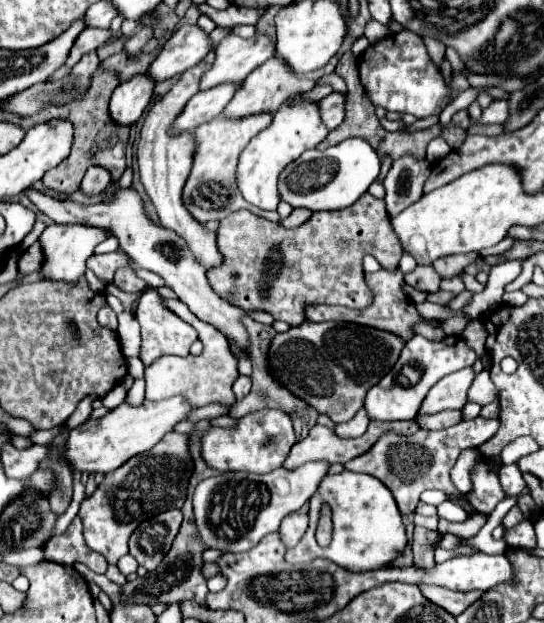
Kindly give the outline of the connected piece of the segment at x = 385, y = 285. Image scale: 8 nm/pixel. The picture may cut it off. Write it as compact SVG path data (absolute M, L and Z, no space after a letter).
M377 271L377 273L365 273L365 283L369 285L371 293L373 293L373 303L365 309L347 309L347 307L339 307L339 305L307 305L305 307L305 317L309 321L351 321L351 323L359 323L359 325L367 325L367 327L377 327L377 329L385 329L389 333L397 333L397 337L401 337L403 341L409 341L415 333L413 333L413 325L417 323L433 323L439 325L437 319L423 319L417 309L415 303L403 293L401 289L401 281L403 281L403 273L391 273L391 271Z

